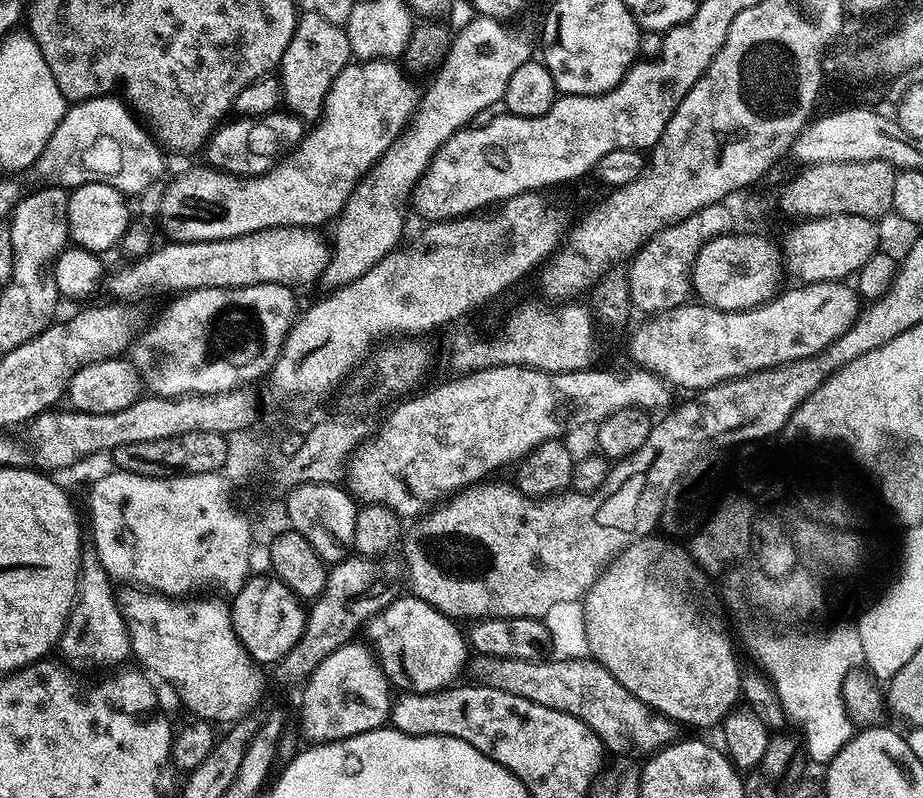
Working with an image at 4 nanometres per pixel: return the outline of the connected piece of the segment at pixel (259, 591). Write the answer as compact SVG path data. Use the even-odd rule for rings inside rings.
M253 574L248 577L248 581L242 586L242 590L235 593L230 600L230 611L232 613L232 625L236 631L236 636L240 639L241 646L248 652L249 656L257 665L275 665L298 642L298 638L304 632L304 621L306 619L306 608L299 597L289 590L275 574L259 576Z

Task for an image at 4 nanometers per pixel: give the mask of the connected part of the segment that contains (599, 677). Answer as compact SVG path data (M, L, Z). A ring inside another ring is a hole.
M476 656L471 661L470 672L472 668L473 674L476 675L475 683L479 687L502 690L506 694L514 694L526 698L530 702L538 702L538 706L562 710L566 714L578 718L586 727L594 730L594 734L601 740L609 753L628 752L633 748L636 752L651 754L660 751L664 745L673 743L674 725L672 721L660 715L659 712L647 708L638 698L634 698L634 694L630 694L630 690L626 690L626 686L622 686L618 682L618 678L614 678L614 674L610 674L610 670L603 668L597 660L591 658L582 660L553 659L552 664L540 663L536 660L498 660L491 656Z

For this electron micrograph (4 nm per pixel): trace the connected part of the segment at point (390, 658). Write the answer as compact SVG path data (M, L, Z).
M401 594L396 597L394 602L390 602L385 606L382 611L379 612L377 616L373 616L371 620L368 621L366 625L366 633L368 632L367 639L370 641L371 647L374 649L377 659L382 666L382 670L388 676L388 683L392 685L393 689L399 690L401 693L405 692L441 692L444 688L453 687L457 683L456 680L460 676L460 671L465 671L466 665L470 660L470 648L466 643L466 636L463 631L459 632L457 621L453 620L450 616L444 616L435 608L426 603L426 601L420 599L419 596L415 594Z

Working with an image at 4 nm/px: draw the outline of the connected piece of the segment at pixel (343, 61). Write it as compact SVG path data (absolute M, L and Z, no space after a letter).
M308 10L305 16L303 13L297 19L290 46L286 46L286 54L282 54L278 69L280 85L284 90L283 103L287 111L305 122L319 120L332 83L352 59L350 42L341 25L331 24L314 10Z

